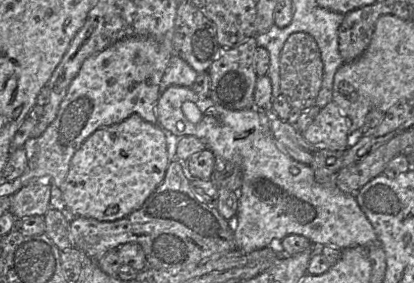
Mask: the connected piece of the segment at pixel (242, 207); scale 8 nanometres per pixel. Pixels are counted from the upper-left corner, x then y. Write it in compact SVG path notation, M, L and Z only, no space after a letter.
M168 87L156 104L158 125L166 132L180 138L194 136L202 140L218 159L218 162L233 162L240 166L243 175L239 190L236 216L229 220L234 224L235 249L250 253L278 244L288 235L307 238L313 246L334 246L341 250L352 247L369 248L378 244L378 237L359 207L356 196L341 191L334 180L317 182L311 167L292 159L274 139L265 111L255 107L233 111L216 104L210 97L201 98L191 88Z

